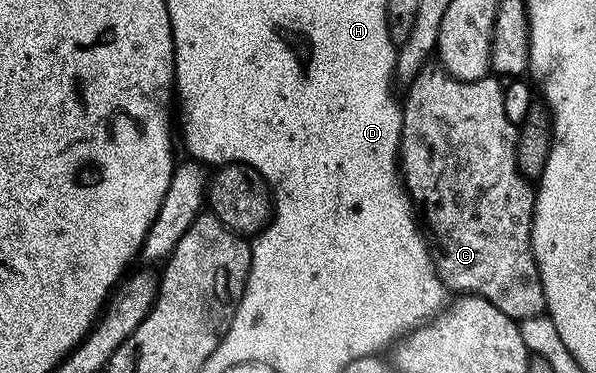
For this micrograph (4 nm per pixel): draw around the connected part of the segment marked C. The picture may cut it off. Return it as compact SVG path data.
M442 69L420 71L406 88L407 100L404 98L401 103L403 136L398 164L401 182L433 244L435 269L443 286L451 293L480 295L510 319L524 321L542 316L547 298L531 248L536 188L519 171L519 133L516 120L505 117L503 89L504 84L495 77L461 81Z

